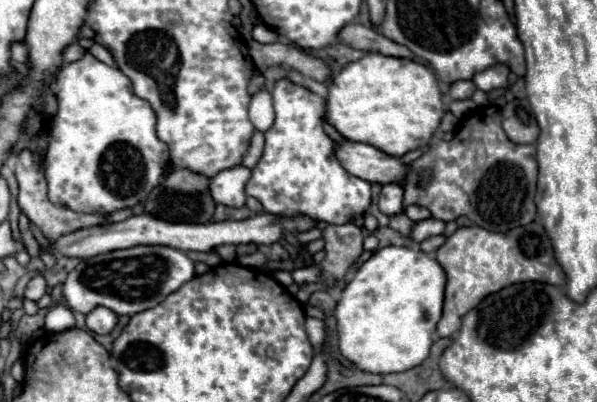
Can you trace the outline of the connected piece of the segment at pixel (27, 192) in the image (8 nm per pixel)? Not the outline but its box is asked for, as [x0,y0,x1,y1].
[16,149,108,243]

